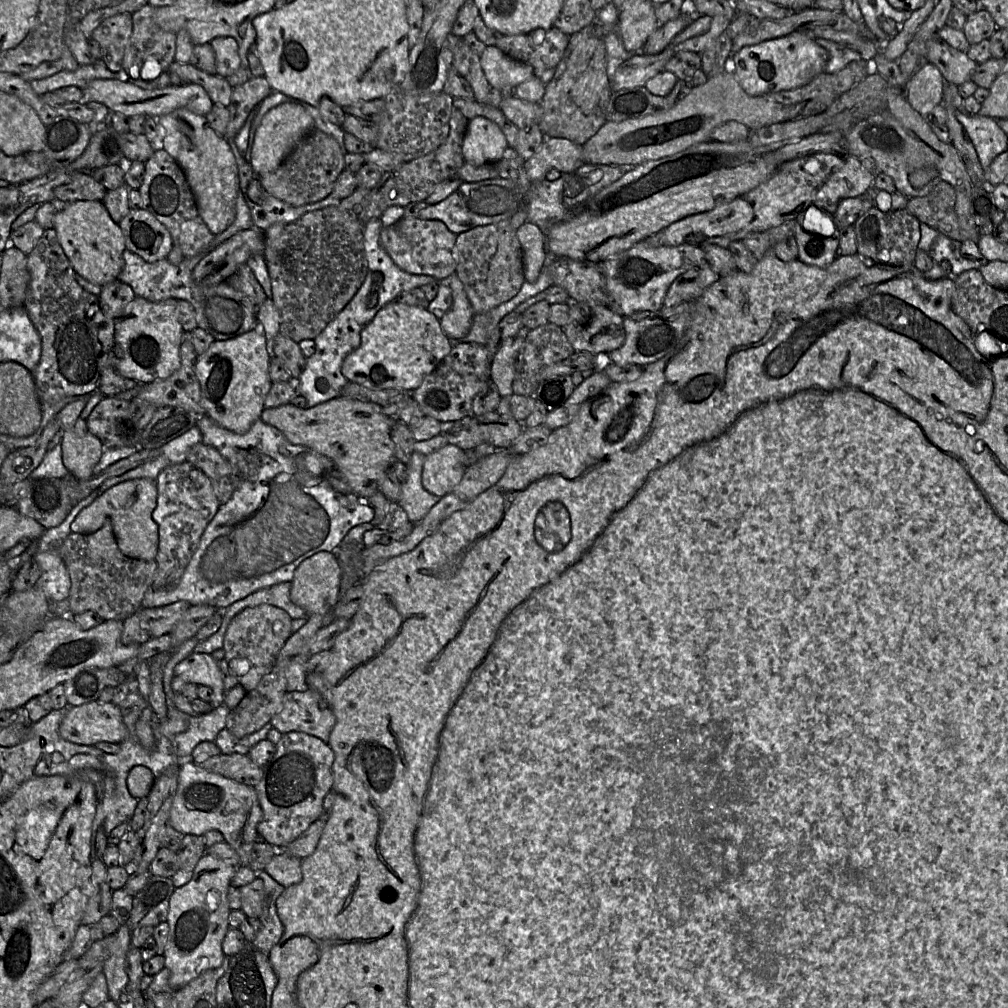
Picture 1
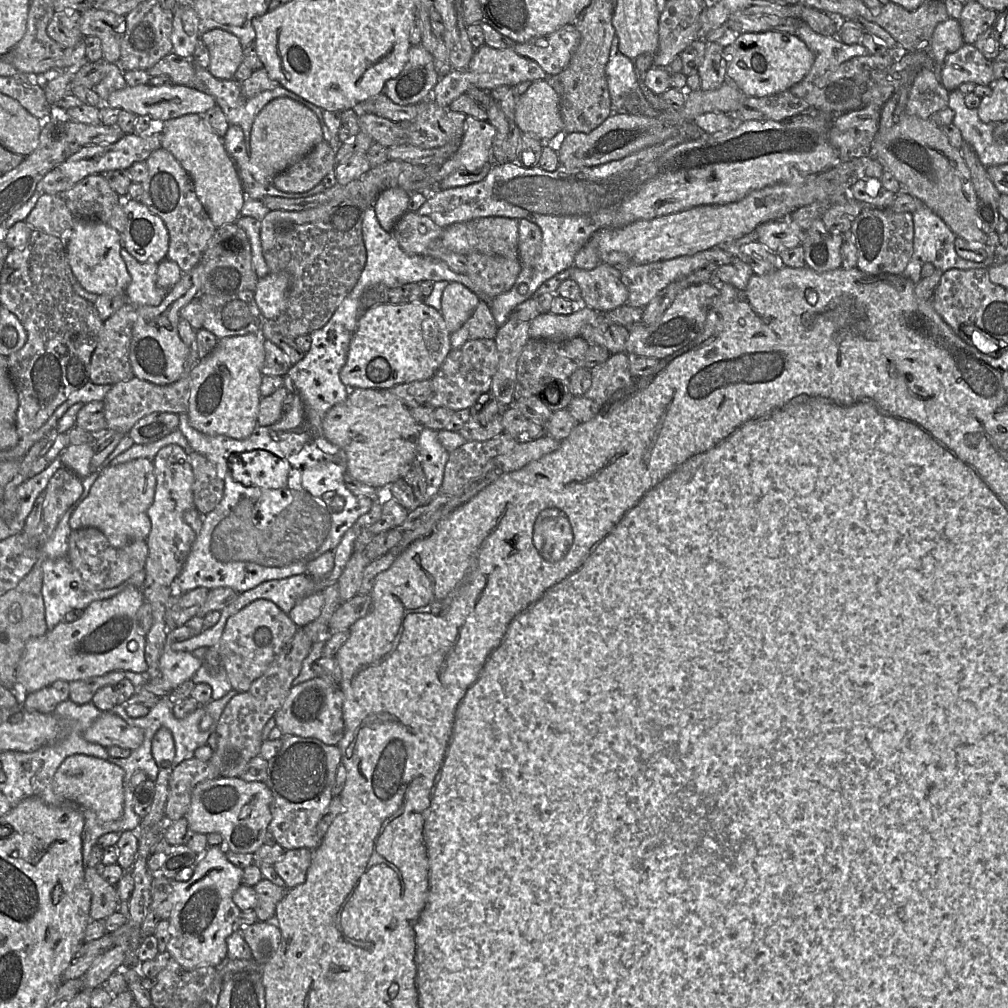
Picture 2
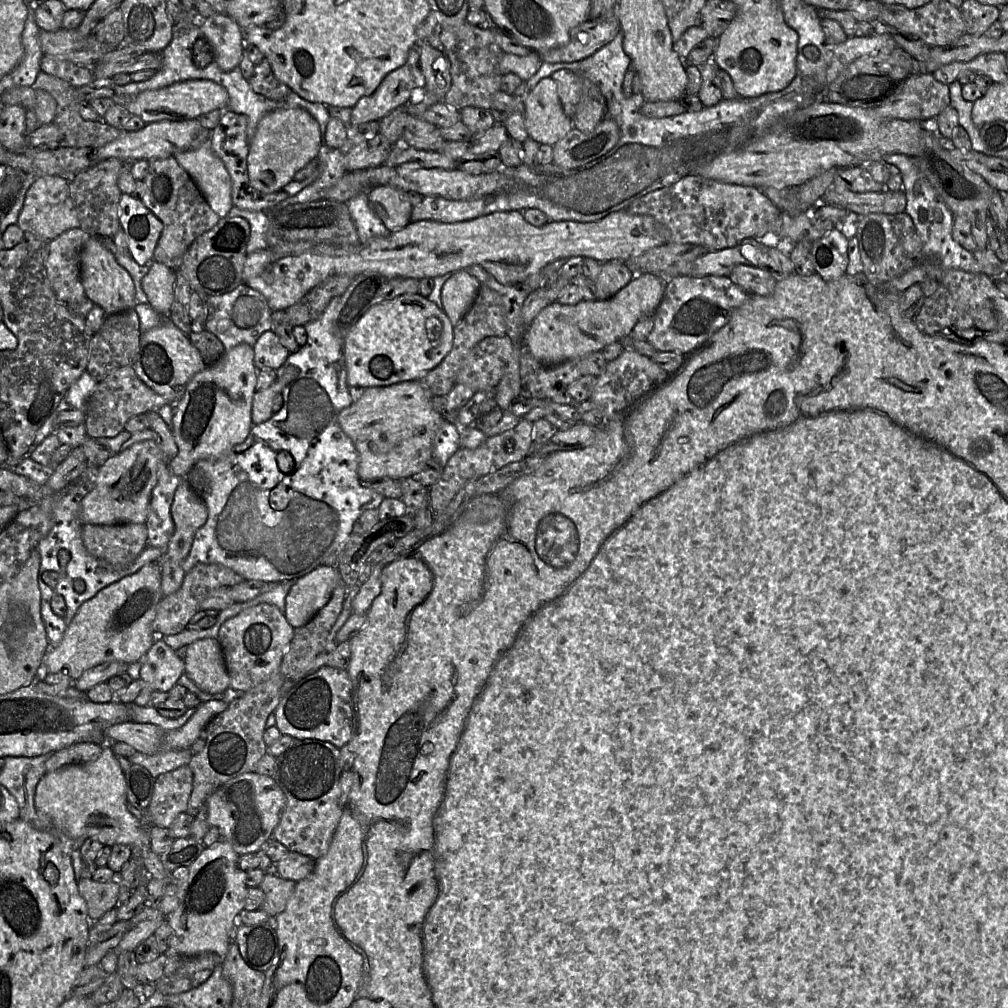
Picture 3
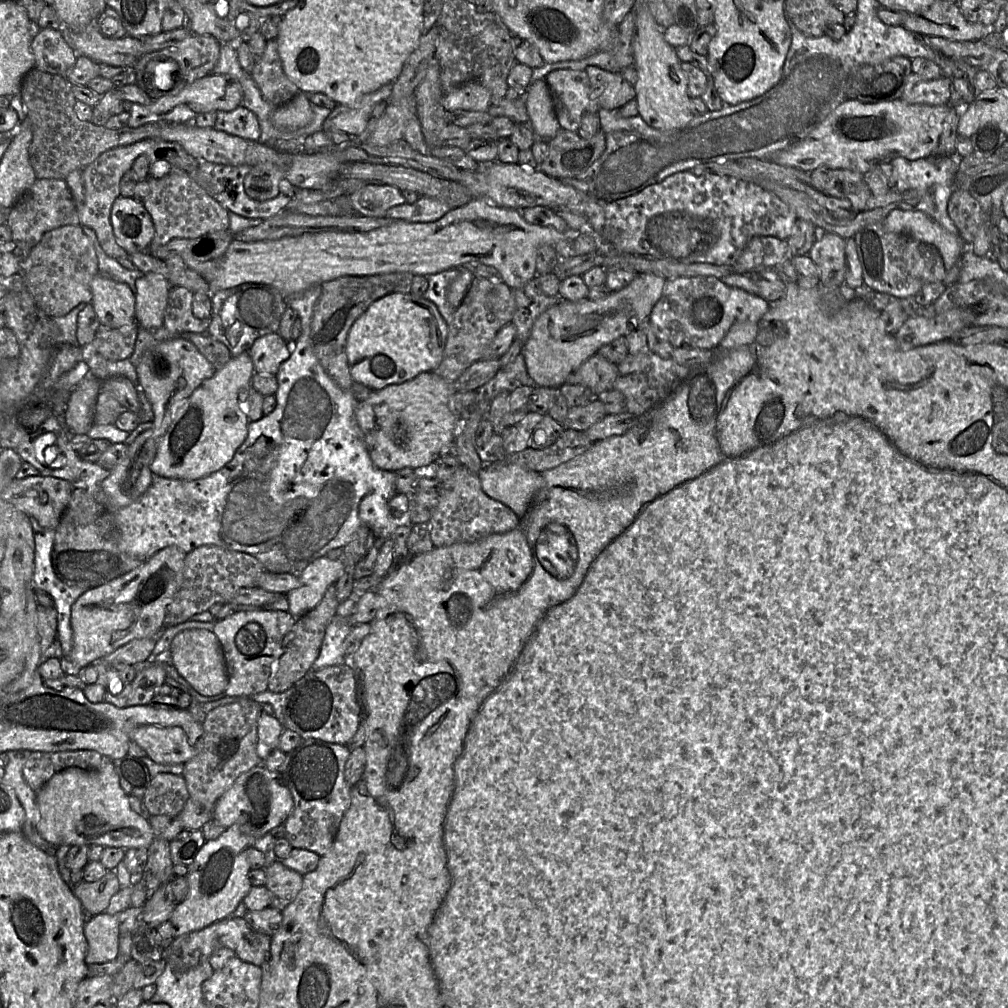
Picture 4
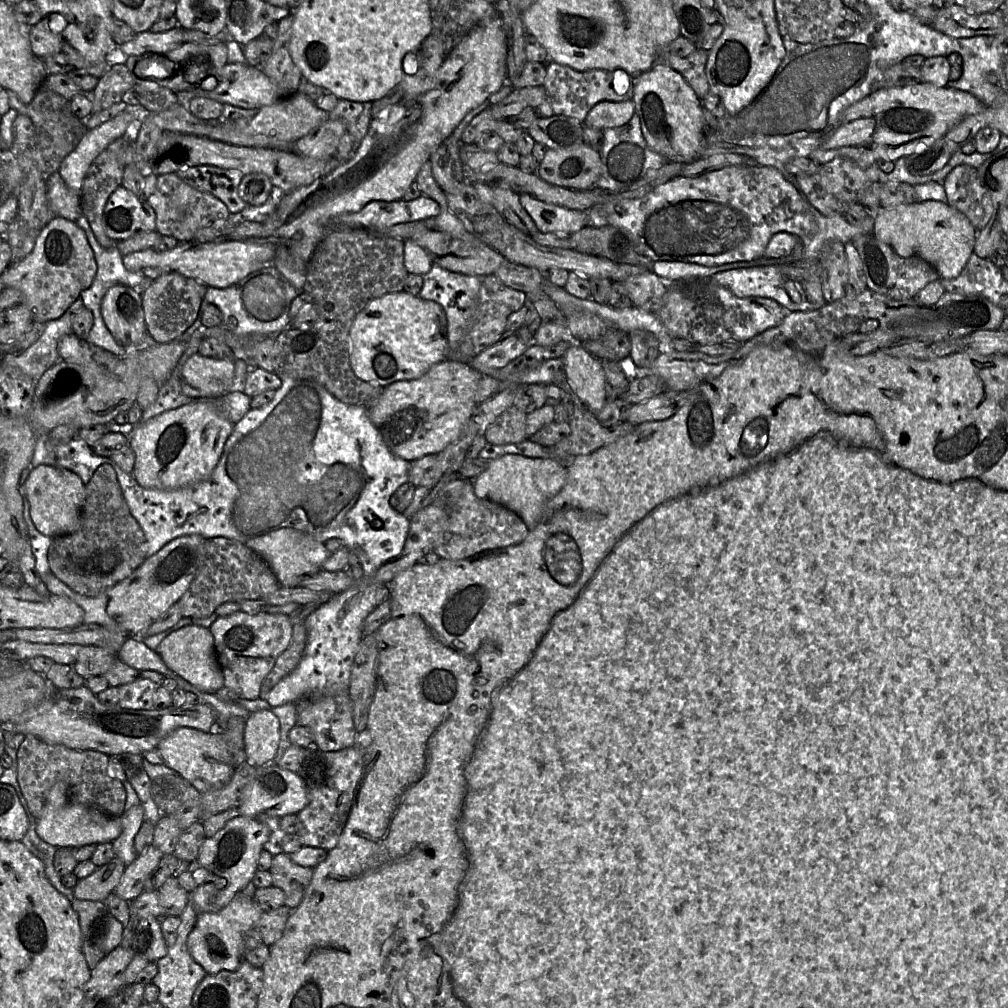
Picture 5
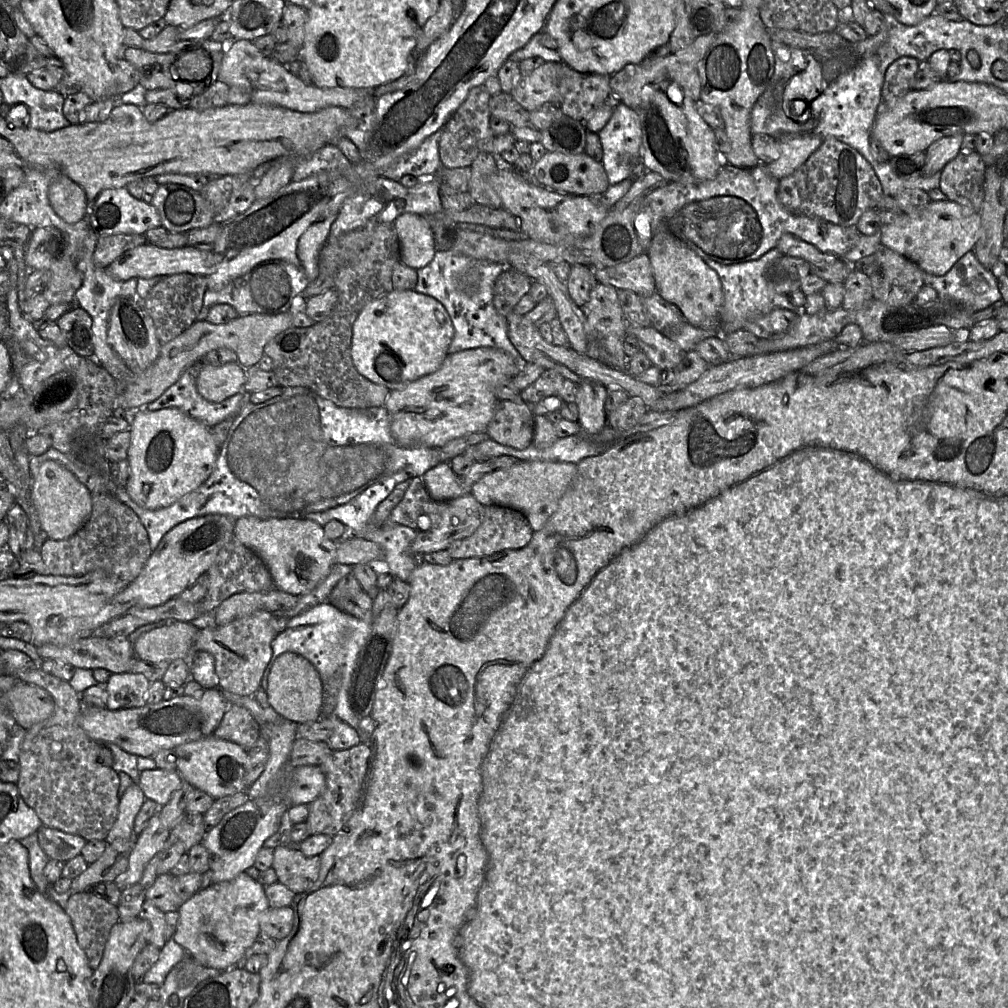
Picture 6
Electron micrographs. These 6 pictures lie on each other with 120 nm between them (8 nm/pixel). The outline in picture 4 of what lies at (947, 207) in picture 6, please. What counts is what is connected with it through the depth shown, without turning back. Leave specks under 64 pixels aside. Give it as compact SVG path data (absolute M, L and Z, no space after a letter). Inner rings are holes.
M895 208L885 217L883 224L890 232L934 246L942 257L946 272L959 261L967 247L957 233L946 230L921 211Z

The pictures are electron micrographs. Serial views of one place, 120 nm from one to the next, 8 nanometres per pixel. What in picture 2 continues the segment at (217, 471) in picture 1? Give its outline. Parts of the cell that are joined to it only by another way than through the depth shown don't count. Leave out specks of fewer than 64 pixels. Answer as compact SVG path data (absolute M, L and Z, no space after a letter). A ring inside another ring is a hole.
M197 453L188 454L194 474L193 496L197 510L206 515L222 500L224 495L224 481L218 476L212 462Z

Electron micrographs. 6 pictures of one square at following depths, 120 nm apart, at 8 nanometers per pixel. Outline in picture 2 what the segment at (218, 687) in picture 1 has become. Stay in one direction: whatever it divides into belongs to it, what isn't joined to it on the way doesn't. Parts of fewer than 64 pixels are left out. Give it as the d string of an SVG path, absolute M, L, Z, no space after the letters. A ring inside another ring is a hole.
M165 642L159 660L160 677L170 682L173 688L187 680L202 667L202 660L190 652L174 651L171 643Z

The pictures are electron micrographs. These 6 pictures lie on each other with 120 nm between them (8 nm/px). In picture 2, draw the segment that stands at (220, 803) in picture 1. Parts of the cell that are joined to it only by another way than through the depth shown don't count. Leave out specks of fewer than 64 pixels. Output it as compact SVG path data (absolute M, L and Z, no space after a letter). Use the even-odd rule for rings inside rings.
M218 777L205 780L192 791L185 818L194 832L219 833L224 848L235 853L254 853L268 840L271 791L263 781L245 781L239 777Z

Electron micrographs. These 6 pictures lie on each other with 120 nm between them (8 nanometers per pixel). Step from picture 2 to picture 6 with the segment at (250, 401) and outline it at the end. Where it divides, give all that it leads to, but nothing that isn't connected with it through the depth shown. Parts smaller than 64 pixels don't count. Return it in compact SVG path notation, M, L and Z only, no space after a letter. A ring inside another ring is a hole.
M166 408L154 412L140 409L129 431L131 441L127 451L127 460L130 466L130 477L125 487L131 499L143 508L155 510L172 505L199 488L215 468L220 446L210 427L177 408Z

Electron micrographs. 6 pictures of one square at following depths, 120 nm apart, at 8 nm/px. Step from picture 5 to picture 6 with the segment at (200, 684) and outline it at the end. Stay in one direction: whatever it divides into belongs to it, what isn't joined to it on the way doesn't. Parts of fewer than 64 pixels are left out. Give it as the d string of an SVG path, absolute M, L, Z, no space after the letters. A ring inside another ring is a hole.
M175 621L139 636L132 647L137 658L147 662L185 660L190 668L195 654L193 645L199 629L190 622Z

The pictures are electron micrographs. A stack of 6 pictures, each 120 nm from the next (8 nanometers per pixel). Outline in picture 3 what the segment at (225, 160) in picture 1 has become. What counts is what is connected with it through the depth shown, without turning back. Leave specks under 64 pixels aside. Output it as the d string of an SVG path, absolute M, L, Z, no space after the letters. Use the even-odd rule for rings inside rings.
M210 144L179 152L174 155L179 165L194 180L211 209L220 217L227 217L234 206L231 198L231 178L223 161L214 153Z

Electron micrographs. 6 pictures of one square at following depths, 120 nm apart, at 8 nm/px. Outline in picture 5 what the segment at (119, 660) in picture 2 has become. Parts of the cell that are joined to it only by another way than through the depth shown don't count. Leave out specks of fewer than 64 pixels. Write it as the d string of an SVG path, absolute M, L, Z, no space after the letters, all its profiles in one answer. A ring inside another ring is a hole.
M199 534L173 539L157 553L148 557L130 576L95 597L75 592L55 577L52 572L46 574L42 581L51 595L66 597L83 609L83 624L96 624L105 628L109 632L108 642L101 647L105 647L117 655L127 639L138 637L143 633L189 588L203 559L207 540Z

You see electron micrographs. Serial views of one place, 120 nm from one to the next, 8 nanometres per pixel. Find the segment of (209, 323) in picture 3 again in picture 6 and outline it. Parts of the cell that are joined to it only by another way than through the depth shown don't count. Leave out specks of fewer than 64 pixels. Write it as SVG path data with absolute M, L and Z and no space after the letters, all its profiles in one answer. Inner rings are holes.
M268 260L260 263L248 273L236 278L219 291L207 290L203 305L196 321L206 319L213 305L228 304L239 316L250 314L275 315L290 310L295 297L300 296L307 287L309 280L296 266L283 260Z

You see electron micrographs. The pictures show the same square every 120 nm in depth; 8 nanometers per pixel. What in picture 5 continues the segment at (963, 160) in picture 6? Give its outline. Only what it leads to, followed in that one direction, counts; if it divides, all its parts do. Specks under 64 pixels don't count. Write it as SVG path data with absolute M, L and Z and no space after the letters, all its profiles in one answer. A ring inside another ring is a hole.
M966 164L953 168L943 182L947 202L963 213L978 232L989 222L992 200L983 187L977 169Z

